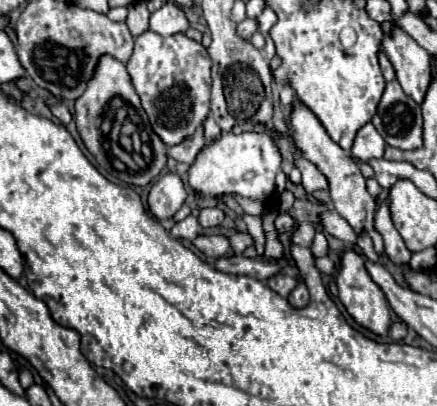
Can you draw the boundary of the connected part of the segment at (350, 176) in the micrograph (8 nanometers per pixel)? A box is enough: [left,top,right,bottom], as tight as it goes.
[286,99,384,255]

